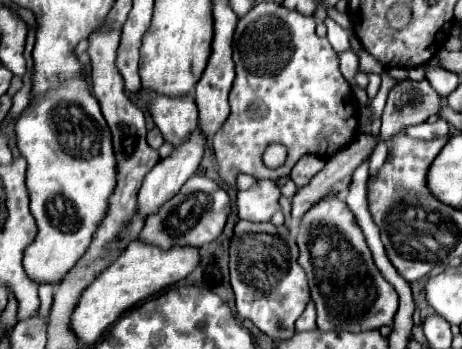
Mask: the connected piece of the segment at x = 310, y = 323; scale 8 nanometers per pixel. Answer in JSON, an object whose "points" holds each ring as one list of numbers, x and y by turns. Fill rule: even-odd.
{"points":[[310,302,304,310,304,314,296,320,296,332,304,332,304,330,314,330,316,328,316,310,314,310,314,304]]}

